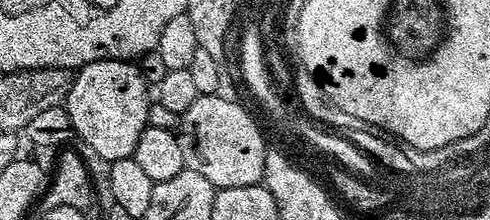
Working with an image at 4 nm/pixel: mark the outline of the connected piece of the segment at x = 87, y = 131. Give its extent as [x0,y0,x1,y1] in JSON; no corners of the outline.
[66,59,150,163]

